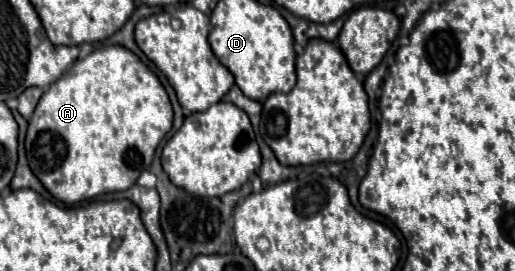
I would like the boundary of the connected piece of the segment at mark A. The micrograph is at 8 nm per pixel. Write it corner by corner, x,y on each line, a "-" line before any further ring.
102,46
102,48
96,48
90,56
82,58
82,60
76,60
60,80
56,80
46,92
44,96
40,98
30,122
28,122
28,136
26,136
26,154
28,154
28,162
30,162
30,168
32,172
36,174
36,178
46,186
46,190
60,202
64,204
78,204
78,202
84,202
84,200
90,200
98,194
106,194
106,192
118,192
118,190
128,190
136,180
138,176
148,170
148,166
152,164
152,158
154,158
154,152
160,144
160,140
170,132
172,128
172,104
168,100
168,92
166,88
162,86
162,82
158,80
158,76
134,54
130,52
128,48
124,46

